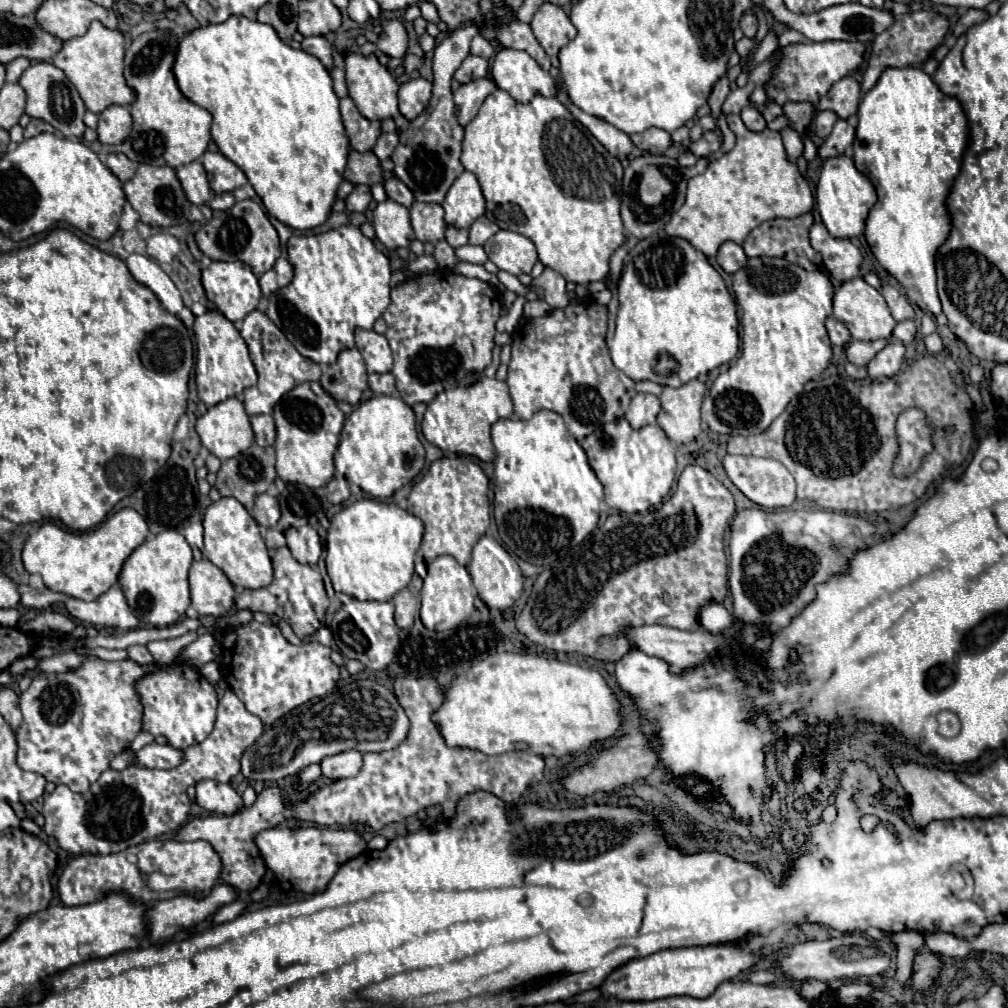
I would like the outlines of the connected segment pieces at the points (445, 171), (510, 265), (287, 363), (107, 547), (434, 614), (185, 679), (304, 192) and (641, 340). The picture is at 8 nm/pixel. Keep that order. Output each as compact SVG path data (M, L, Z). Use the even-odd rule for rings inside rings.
M466 24L458 28L456 32L450 32L448 38L436 46L434 50L434 92L432 100L426 106L426 110L410 122L408 130L400 134L400 144L396 146L392 154L394 162L394 174L398 180L402 180L414 194L418 202L436 202L442 204L448 188L452 182L464 172L464 166L460 162L462 156L462 136L464 130L456 122L454 116L454 102L452 102L452 74L462 64L462 60L470 54L470 40L476 36L476 26Z
M510 230L496 232L484 244L484 250L500 270L510 272L514 276L530 274L532 266L538 262L538 254L532 240Z
M258 310L250 312L244 318L244 326L242 326L240 334L250 348L250 358L258 372L258 384L246 388L244 398L242 398L244 408L250 416L252 414L270 414L274 404L296 384L302 384L306 380L320 380L320 368L312 360L300 356L298 350L290 344L290 340L282 334L282 330L276 328L276 324L272 324L272 320L264 312L258 312Z
M122 508L88 532L70 532L54 522L46 522L26 540L22 562L30 574L40 574L50 590L80 600L96 600L96 596L102 596L116 584L124 560L146 540L146 536L148 524L134 508Z
M438 556L428 564L428 576L423 580L420 590L420 618L428 630L450 630L456 628L464 618L474 612L476 588L464 566L460 566L452 556Z
M174 662L166 668L160 668L148 676L144 676L136 690L142 698L144 706L144 730L154 736L164 736L170 746L174 748L188 748L194 744L200 744L206 740L206 736L212 732L214 720L216 720L216 690L210 686L200 672L186 664L186 662Z
M230 16L222 24L208 24L208 26L200 26L200 28L194 28L192 32L188 32L178 44L172 72L176 76L180 92L190 102L194 102L196 106L200 106L200 108L204 108L204 110L208 110L212 114L212 118L214 118L212 120L212 130L210 130L212 140L216 142L220 152L228 160L232 160L246 174L248 182L252 184L256 194L262 198L262 204L264 204L264 208L268 210L270 216L278 218L286 226L298 228L298 230L308 230L308 228L320 226L328 218L328 212L330 212L330 208L332 208L332 204L336 200L338 184L344 180L342 174L344 174L344 168L346 168L346 158L348 158L350 148L348 148L348 138L344 136L344 124L342 124L340 110L338 110L338 98L336 98L336 94L332 90L332 78L330 78L328 70L322 66L322 62L316 60L316 56L284 44L276 36L276 30L270 24L262 24L258 20L248 20L246 16Z
M654 234L646 240L640 240L624 258L622 276L618 280L618 300L618 320L614 337L608 342L609 352L614 366L634 382L652 380L662 386L682 386L688 380L694 380L700 374L730 362L739 352L736 302L726 290L722 276L714 270L706 256L692 248L692 244L688 244L684 238L658 238ZM662 354L668 354L676 360L676 370L670 376L660 376L656 372L656 364Z

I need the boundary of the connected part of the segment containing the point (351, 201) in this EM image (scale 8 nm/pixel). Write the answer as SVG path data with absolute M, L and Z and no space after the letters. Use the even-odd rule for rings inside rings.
M356 186L348 198L346 198L346 210L348 212L364 212L372 202L370 186Z

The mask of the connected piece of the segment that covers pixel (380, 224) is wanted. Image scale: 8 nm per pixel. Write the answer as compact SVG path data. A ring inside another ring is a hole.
M394 200L380 202L372 212L372 222L376 238L390 250L406 248L410 246L410 240L414 240L408 208Z

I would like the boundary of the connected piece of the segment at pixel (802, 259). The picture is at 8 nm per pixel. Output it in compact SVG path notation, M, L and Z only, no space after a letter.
M802 214L798 218L792 218L792 220L786 220L786 218L776 218L776 220L768 220L760 226L756 226L748 238L744 240L742 248L746 252L748 258L754 258L754 256L778 256L778 258L784 258L796 266L802 266L806 270L822 270L822 256L818 252L814 252L814 248L810 246L810 240L808 240L808 230L812 226L814 218L812 214Z

